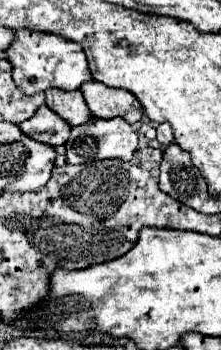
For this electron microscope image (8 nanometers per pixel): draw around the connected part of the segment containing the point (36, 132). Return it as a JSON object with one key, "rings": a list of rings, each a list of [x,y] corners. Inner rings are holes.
{"rings":[[[40,105],[38,111],[34,113],[34,117],[22,121],[18,127],[22,129],[24,135],[28,135],[34,141],[40,141],[44,145],[50,145],[50,147],[64,145],[70,137],[70,125],[64,119],[60,119],[46,105]]]}

